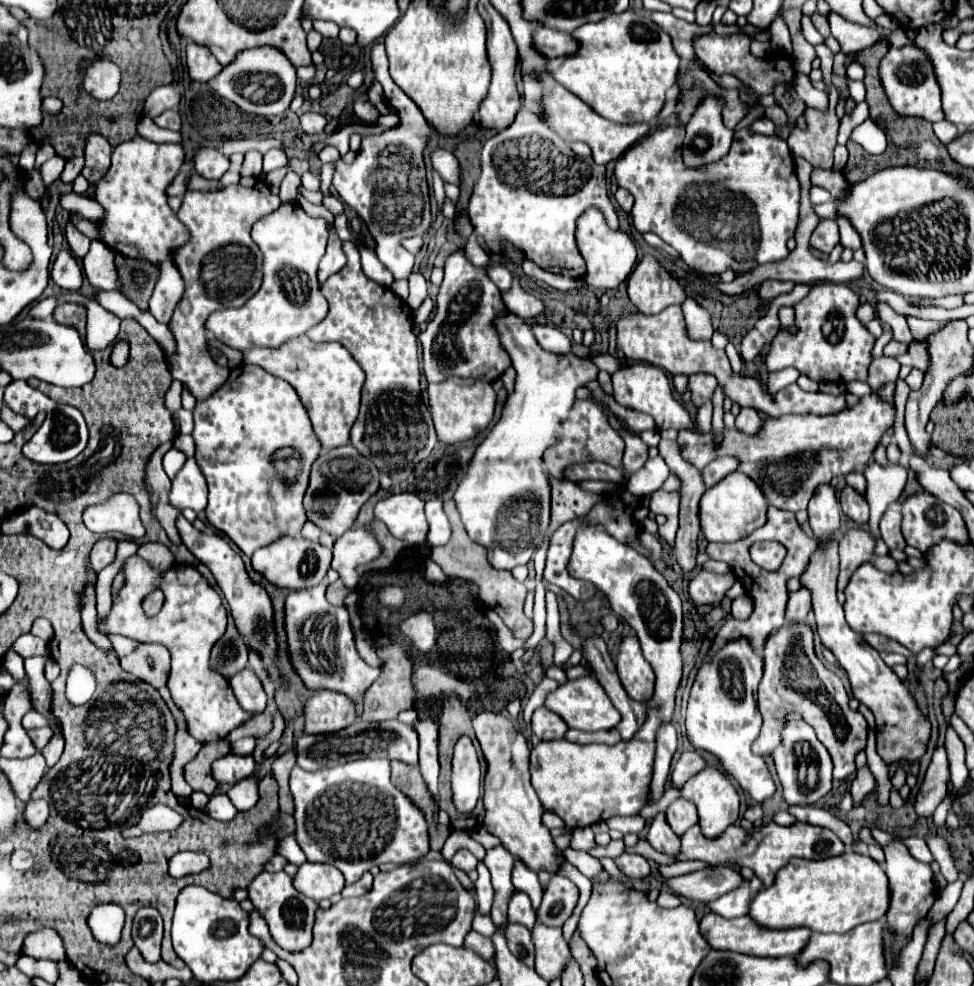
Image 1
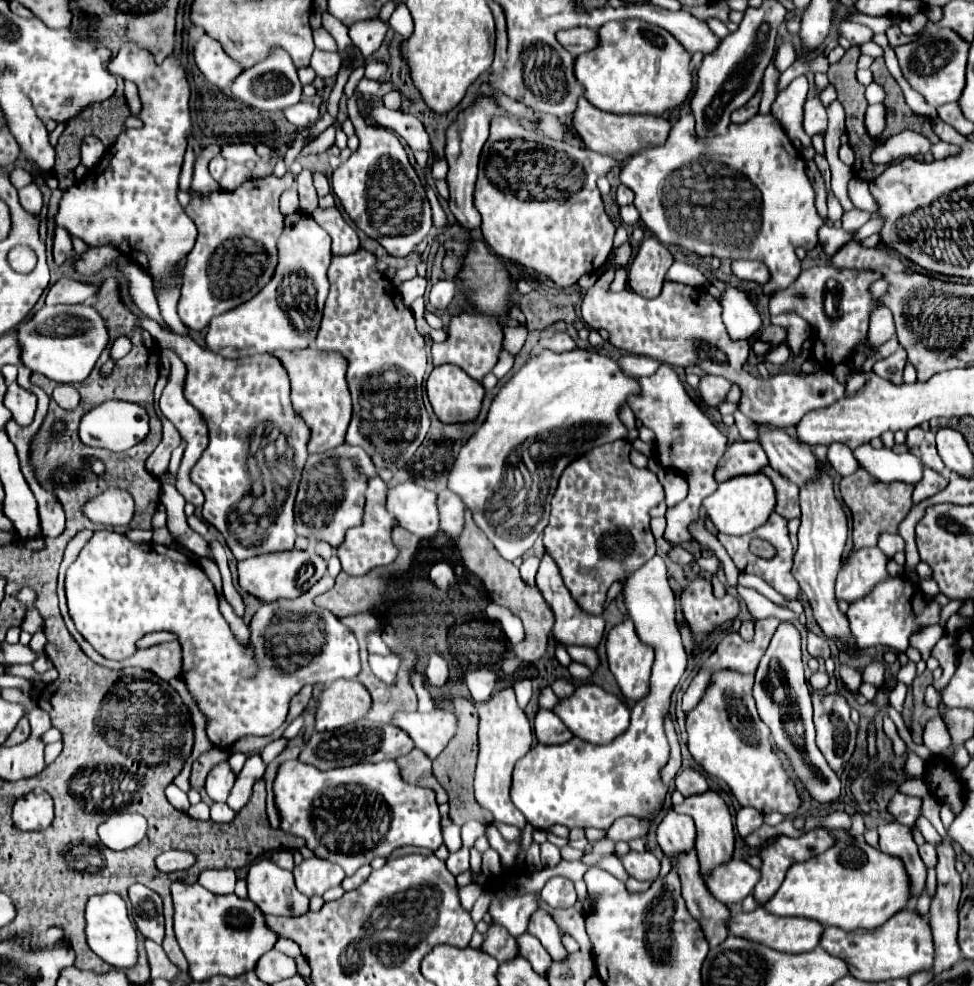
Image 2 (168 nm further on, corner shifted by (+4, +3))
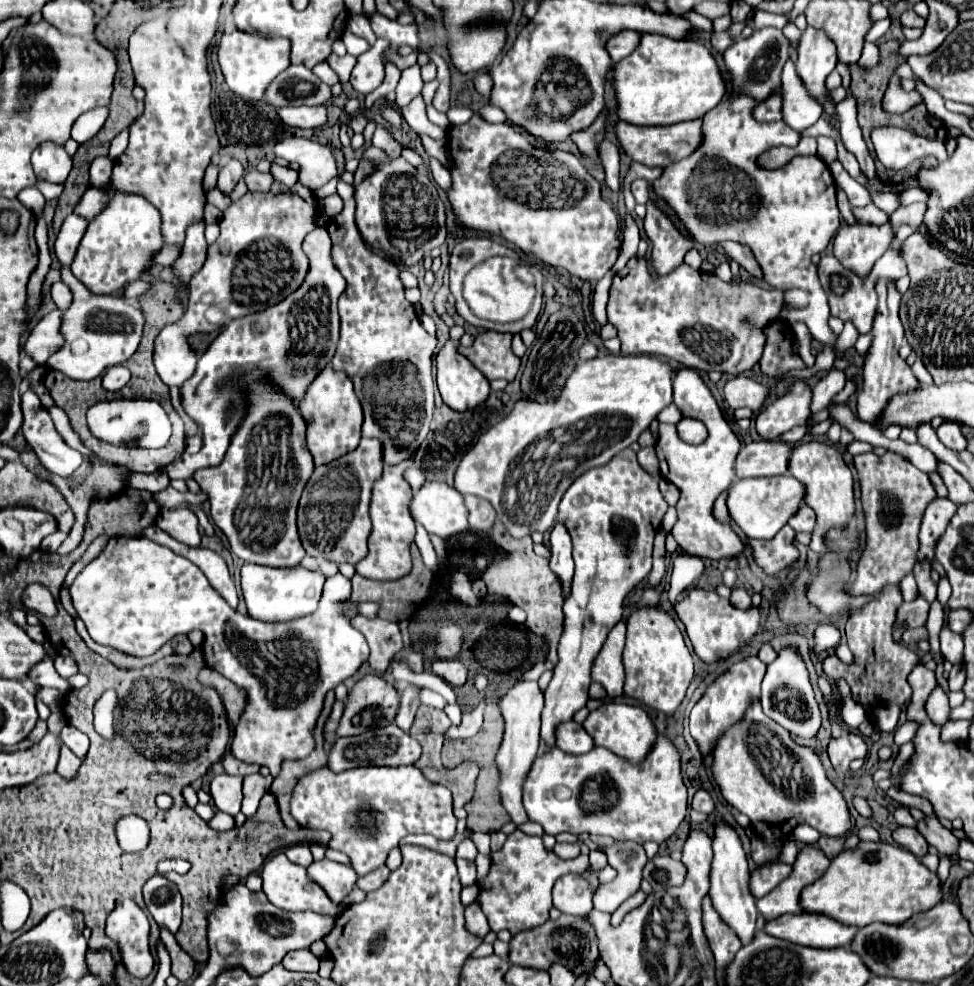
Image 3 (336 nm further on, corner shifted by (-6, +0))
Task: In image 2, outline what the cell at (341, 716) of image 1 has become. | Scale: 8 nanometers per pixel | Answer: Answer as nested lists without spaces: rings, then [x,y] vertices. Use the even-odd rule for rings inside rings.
[[[339,679],[319,695],[315,731],[333,731],[355,723],[371,709],[371,695],[357,679]]]

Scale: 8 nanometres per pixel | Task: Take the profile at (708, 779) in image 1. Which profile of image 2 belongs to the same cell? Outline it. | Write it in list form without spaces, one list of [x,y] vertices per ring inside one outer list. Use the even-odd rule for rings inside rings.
[[[707,791],[703,795],[695,795],[695,797],[687,797],[681,805],[673,807],[679,813],[691,815],[697,827],[697,841],[695,841],[695,851],[697,851],[697,859],[701,865],[701,875],[709,875],[715,867],[729,863],[733,859],[733,849],[735,849],[735,831],[733,831],[733,821],[731,821],[731,813],[729,807],[725,805],[725,801],[715,793],[715,791]]]

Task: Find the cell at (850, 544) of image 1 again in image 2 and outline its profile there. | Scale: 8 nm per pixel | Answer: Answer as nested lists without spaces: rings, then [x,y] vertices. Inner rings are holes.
[[[879,547],[849,553],[837,575],[835,597],[837,601],[847,601],[851,605],[859,599],[869,597],[871,591],[889,577],[887,557]]]

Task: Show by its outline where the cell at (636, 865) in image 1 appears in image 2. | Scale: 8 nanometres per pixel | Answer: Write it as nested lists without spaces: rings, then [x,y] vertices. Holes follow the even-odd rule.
[[[631,851],[627,853],[623,859],[623,865],[627,869],[627,873],[631,877],[635,877],[637,881],[655,881],[659,877],[659,869],[661,869],[661,863],[659,859],[645,851],[645,853],[637,853],[637,851]]]

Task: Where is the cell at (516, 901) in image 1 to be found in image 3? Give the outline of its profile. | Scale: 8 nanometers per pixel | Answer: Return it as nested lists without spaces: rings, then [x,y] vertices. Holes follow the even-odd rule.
[[[519,828],[507,836],[507,842],[499,852],[491,852],[491,870],[479,882],[479,904],[483,914],[489,920],[489,928],[493,932],[509,930],[511,934],[523,932],[527,928],[535,928],[549,920],[551,910],[551,888],[555,880],[569,872],[585,872],[589,864],[587,856],[577,856],[573,860],[561,860],[555,852],[547,852],[543,848],[541,838],[527,836]]]

